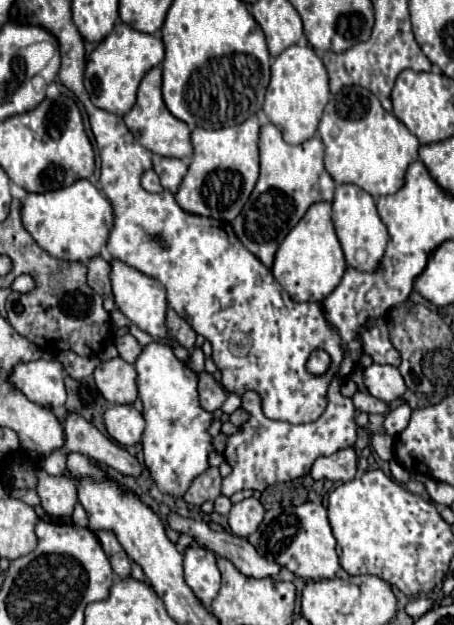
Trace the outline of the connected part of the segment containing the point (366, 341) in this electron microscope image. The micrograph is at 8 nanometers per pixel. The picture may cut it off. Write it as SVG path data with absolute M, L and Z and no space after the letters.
M375 317L365 323L361 331L361 343L363 343L363 353L371 355L373 363L393 365L393 367L401 365L401 355L389 341L385 317Z

